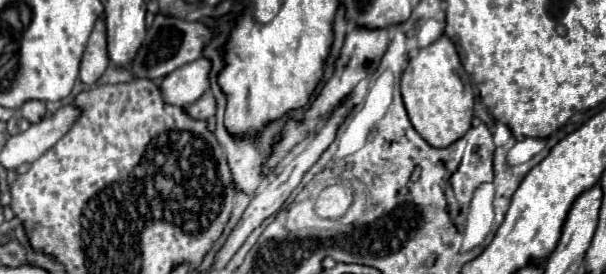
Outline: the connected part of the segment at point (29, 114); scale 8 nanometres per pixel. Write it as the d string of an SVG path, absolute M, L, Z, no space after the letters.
M26 101L22 107L20 107L20 115L26 117L30 123L38 123L38 119L42 119L46 115L46 107L42 101Z

